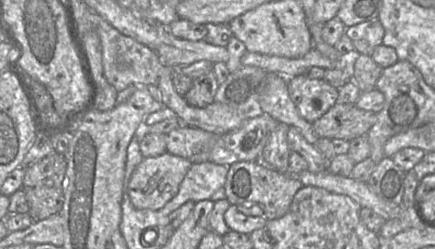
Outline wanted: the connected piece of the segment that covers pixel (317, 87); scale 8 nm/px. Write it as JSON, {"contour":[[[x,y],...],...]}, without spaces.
{"contour":[[[298,74],[287,78],[287,89],[289,97],[300,116],[311,124],[338,102],[338,89],[332,87],[323,79],[309,79]]]}

